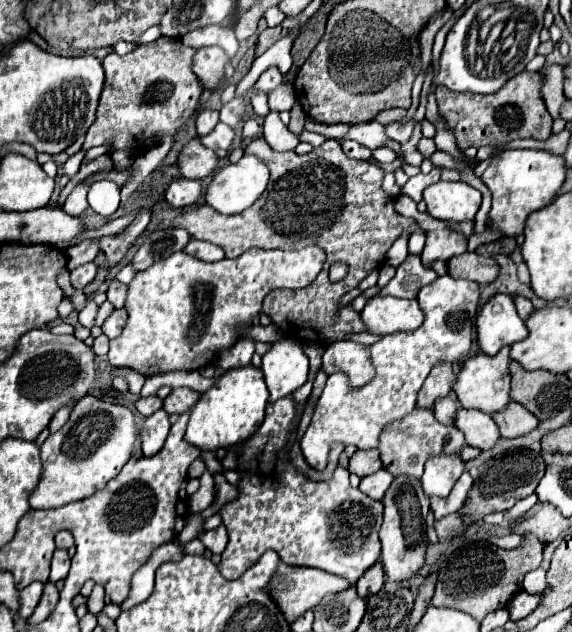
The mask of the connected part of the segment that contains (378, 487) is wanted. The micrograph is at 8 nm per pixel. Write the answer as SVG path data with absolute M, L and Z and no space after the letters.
M381 467L379 471L363 477L359 489L361 489L365 495L369 495L371 499L377 499L377 501L379 501L390 487L391 481L393 481L391 473L387 473L387 469Z

